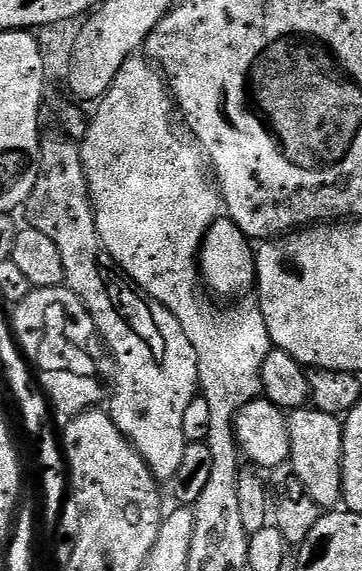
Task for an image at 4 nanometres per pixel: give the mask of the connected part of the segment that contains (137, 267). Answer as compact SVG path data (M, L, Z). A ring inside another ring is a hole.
M139 59L129 60L104 99L96 105L97 117L92 117L80 145L81 160L85 163L85 173L89 179L89 199L102 249L111 257L112 263L149 299L171 310L179 326L183 326L187 342L195 346L199 392L211 409L211 434L207 443L214 469L237 468L243 464L243 457L233 434L233 421L239 409L262 395L261 371L263 362L267 362L267 354L274 349L273 340L267 334L267 324L263 322L263 314L256 303L234 303L237 305L227 309L222 320L217 320L216 314L205 305L206 293L199 271L199 253L207 230L219 218L219 200L216 195L213 197L209 193L205 185L207 168L198 145L192 139L184 140L173 121L175 104L166 77L148 59Z

